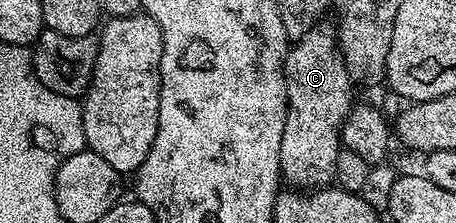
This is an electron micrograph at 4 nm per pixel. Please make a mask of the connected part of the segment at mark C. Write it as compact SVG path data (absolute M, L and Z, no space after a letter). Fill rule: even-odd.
M317 25L311 27L305 35L301 35L288 48L288 55L284 58L284 80L286 81L286 97L288 98L288 108L286 109L286 125L282 129L282 149L280 150L280 173L283 182L292 189L319 189L325 185L331 184L336 178L336 162L338 161L338 153L342 150L340 142L340 129L344 125L345 119L348 118L349 111L354 106L352 100L352 90L354 84L351 77L346 73L346 65L344 59L340 56L340 48L336 41L335 30L331 26Z

